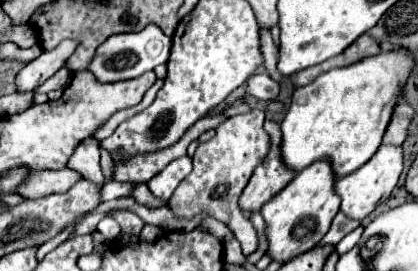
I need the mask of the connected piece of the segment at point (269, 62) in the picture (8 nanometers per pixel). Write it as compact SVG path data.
M258 23L258 31L260 31L260 53L262 53L262 57L264 57L262 67L266 69L266 73L268 73L274 81L280 81L282 75L280 75L280 71L276 69L276 63L274 63L274 57L276 57L276 43L274 43L270 31L264 29L264 25Z

